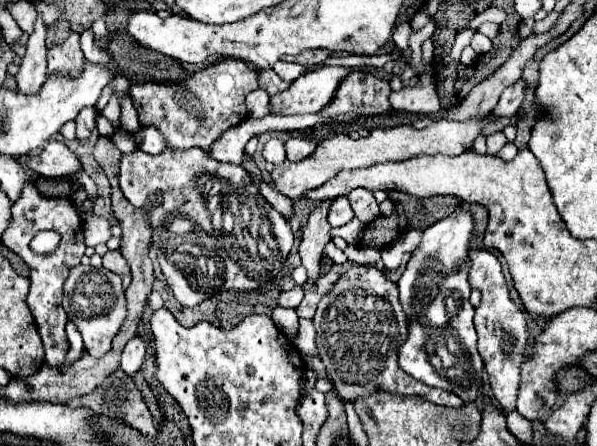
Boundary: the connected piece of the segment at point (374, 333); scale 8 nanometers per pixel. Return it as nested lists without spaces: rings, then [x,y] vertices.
[[[371,266],[349,268],[333,290],[323,296],[313,322],[317,330],[319,356],[325,364],[327,376],[345,402],[355,402],[357,398],[385,390],[399,396],[423,396],[441,406],[465,406],[465,402],[455,394],[431,388],[399,368],[397,350],[405,340],[405,314],[399,302],[397,284],[389,282],[381,270]]]

